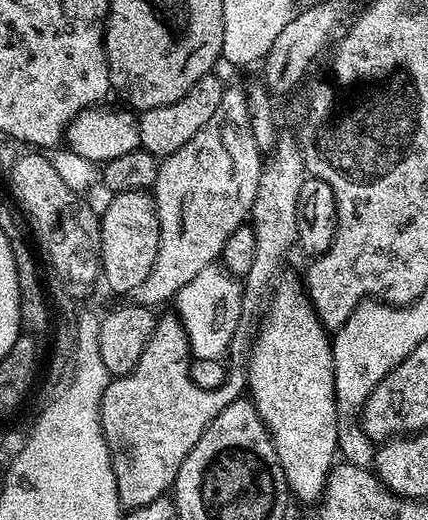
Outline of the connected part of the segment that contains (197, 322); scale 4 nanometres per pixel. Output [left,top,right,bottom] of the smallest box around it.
[179,263,243,360]

